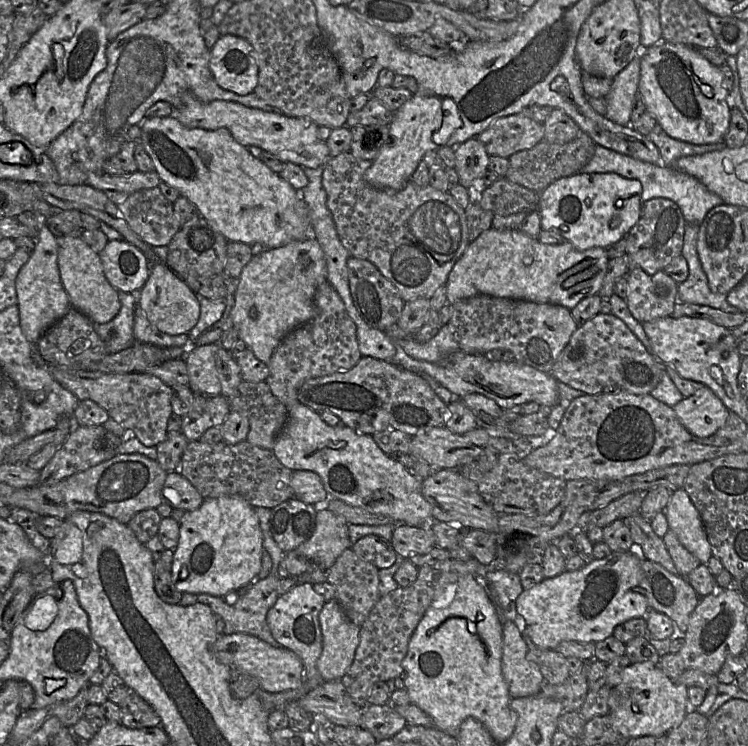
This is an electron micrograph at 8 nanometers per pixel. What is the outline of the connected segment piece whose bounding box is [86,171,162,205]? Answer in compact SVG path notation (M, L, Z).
M135 172L130 176L88 173L86 184L103 192L115 204L123 203L131 194L150 188L158 188L162 182L156 172Z

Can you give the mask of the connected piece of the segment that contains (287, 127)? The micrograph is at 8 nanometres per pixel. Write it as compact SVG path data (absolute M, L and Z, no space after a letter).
M185 93L182 96L182 102L174 109L173 116L187 128L227 129L242 146L257 146L275 155L284 163L291 162L302 168L315 169L324 166L331 157L327 143L318 137L319 126L308 118L266 112L232 101L215 100L204 103L195 98L192 93Z

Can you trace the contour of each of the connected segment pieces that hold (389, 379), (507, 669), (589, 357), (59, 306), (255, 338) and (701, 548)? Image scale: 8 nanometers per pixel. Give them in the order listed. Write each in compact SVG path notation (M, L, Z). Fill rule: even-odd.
M362 356L350 370L306 380L298 389L297 399L300 404L316 412L332 412L346 426L360 434L371 436L384 430L398 430L414 436L426 428L444 426L447 415L447 403L437 396L422 376L393 363L368 356Z
M503 621L502 634L502 674L511 698L539 694L545 681L537 664L528 658L519 626Z
M600 312L578 325L550 374L557 381L584 394L627 392L641 395L650 394L662 380L664 364L646 350L621 319L612 313Z
M43 224L37 235L35 249L26 264L20 269L15 286L20 326L26 339L35 345L43 333L72 308L60 277L58 243L47 225Z
M313 236L261 251L253 256L239 278L235 306L231 312L233 328L256 357L268 364L282 338L314 318L315 293L325 281L327 281L326 257L319 242Z
M682 488L671 492L664 510L666 521L679 542L691 552L701 564L712 557L711 546L707 539L698 510Z

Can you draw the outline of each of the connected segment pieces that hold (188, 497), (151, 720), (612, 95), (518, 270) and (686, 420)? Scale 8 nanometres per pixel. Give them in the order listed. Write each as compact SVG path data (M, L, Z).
M177 471L168 472L162 488L162 498L173 509L186 511L197 510L204 502L199 491Z
M131 692L122 703L121 724L131 729L142 729L161 726L161 718L141 696Z
M637 56L616 75L605 97L607 101L605 117L618 125L629 125L633 99L638 92L640 65L640 57Z
M491 228L470 242L449 273L446 287L448 303L476 295L550 303L571 310L582 299L598 295L609 257L605 248L577 250L564 241L547 245L519 229Z
M708 387L684 397L672 409L683 427L698 438L713 436L731 413Z

